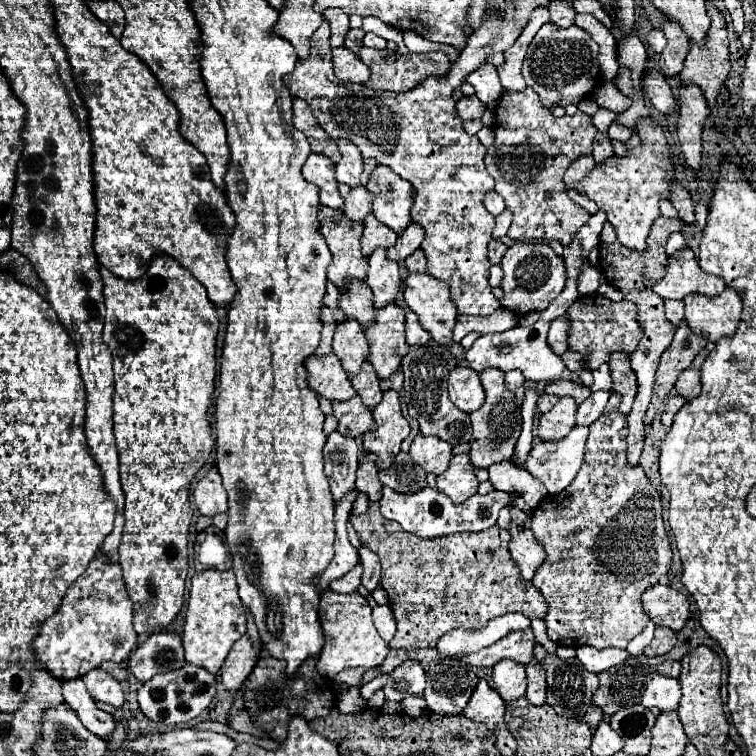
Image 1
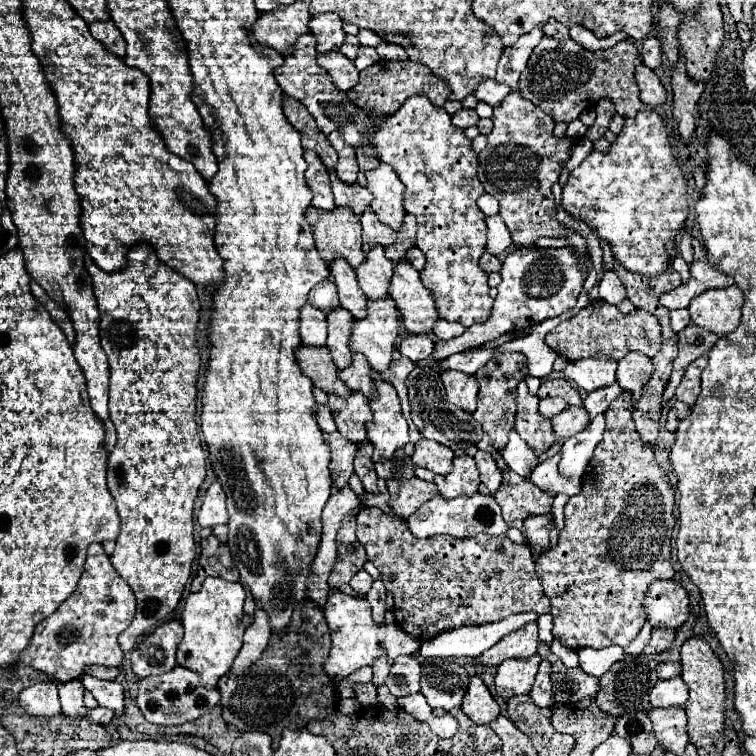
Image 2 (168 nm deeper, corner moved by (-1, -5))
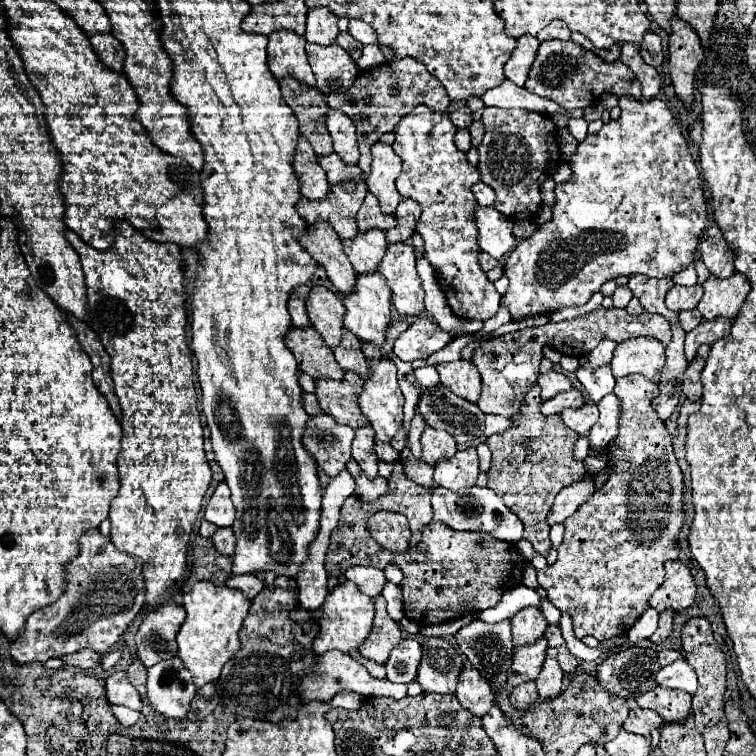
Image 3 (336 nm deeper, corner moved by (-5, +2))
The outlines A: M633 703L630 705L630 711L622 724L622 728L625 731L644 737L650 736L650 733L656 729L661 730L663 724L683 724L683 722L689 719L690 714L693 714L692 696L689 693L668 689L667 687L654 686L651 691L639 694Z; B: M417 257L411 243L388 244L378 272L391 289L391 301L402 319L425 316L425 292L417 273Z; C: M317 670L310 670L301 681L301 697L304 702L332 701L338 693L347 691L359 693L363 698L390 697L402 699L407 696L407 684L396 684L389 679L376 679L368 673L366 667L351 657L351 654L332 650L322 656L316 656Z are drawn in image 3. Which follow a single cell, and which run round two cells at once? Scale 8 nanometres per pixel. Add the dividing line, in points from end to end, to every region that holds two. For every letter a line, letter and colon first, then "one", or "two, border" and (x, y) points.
A: two, border (634, 704), (637, 703), (642, 707), (653, 710), (664, 723)
B: one
C: one

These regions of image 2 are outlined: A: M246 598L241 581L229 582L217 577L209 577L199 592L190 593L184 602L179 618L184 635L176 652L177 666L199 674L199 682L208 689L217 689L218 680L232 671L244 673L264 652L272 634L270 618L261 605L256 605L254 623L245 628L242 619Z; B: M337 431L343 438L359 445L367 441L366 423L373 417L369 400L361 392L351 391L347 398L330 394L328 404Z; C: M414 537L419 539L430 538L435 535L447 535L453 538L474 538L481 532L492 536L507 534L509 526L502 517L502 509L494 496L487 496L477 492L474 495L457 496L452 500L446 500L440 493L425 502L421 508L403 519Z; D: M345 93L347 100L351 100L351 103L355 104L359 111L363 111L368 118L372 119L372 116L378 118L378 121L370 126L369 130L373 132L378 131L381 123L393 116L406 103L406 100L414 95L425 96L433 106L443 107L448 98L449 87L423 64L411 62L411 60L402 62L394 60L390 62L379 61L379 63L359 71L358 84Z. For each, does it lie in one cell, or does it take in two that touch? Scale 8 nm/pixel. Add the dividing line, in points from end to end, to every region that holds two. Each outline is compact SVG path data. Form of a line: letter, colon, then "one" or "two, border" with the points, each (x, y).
A: two, border (247, 628), (244, 631), (242, 645), (233, 660), (231, 670)
B: one
C: one
D: one

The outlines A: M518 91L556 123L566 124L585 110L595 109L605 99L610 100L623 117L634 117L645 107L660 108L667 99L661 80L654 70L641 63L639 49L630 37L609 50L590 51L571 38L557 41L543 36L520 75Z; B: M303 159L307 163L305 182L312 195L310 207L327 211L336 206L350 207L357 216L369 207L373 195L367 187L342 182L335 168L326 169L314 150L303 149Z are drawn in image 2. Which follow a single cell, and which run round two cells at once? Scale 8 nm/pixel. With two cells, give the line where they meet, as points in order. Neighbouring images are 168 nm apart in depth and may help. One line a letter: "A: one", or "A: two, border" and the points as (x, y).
A: two, border (640, 63), (633, 70), (633, 78), (637, 85), (639, 99), (645, 106)
B: two, border (328, 169), (330, 189), (336, 205)

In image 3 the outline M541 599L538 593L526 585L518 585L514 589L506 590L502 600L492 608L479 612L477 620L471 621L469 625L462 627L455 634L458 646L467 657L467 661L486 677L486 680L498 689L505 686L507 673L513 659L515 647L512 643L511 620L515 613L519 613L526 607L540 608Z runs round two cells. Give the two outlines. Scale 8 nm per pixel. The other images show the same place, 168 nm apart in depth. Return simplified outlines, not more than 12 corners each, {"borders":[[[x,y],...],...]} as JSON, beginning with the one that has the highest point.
{"borders":[[[526,585],[506,590],[502,600],[479,612],[486,623],[512,620],[526,607],[540,608],[538,593]],[[479,619],[455,637],[493,688],[505,686],[515,650],[511,620]]]}

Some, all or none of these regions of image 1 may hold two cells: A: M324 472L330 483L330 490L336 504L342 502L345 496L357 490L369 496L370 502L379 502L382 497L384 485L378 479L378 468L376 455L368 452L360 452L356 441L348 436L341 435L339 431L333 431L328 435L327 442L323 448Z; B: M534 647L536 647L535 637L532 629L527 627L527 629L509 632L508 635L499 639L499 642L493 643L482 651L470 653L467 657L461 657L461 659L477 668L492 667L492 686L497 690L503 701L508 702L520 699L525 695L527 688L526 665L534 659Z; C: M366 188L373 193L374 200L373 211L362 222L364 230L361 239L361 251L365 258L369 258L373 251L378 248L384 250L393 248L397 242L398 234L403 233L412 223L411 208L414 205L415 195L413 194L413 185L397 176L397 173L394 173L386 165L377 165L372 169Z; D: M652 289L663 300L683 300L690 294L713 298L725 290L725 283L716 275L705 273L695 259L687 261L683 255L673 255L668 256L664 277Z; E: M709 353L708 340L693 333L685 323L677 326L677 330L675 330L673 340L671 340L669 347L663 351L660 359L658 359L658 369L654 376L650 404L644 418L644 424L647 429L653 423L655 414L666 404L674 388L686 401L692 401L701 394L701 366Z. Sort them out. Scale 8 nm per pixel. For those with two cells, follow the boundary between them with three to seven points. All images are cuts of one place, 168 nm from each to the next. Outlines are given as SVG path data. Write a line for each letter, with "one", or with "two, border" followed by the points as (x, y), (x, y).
A: two, border (361, 454), (355, 471), (354, 486), (356, 489)
B: two, border (525, 666), (516, 660), (504, 658), (492, 667)
C: two, border (372, 212), (378, 220), (386, 224), (397, 234)
D: one
E: two, border (708, 347), (703, 348), (676, 378), (674, 382), (675, 387)

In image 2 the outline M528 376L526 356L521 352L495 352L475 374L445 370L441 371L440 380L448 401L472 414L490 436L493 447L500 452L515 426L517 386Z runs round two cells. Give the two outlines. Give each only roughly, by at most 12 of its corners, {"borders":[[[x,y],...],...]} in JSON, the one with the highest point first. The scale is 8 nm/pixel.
{"borders":[[[495,352],[473,375],[472,417],[500,452],[515,426],[521,352]],[[441,371],[448,401],[473,414],[479,384],[474,375]]]}

